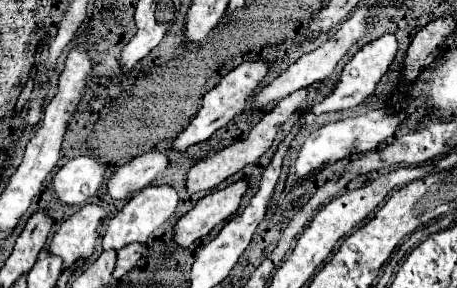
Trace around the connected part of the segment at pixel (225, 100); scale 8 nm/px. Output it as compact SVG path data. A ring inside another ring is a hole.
M245 61L239 67L235 67L233 71L229 71L225 77L221 77L221 81L203 97L203 105L201 105L199 113L193 117L189 127L183 133L179 133L179 137L173 141L173 147L179 151L185 151L189 145L195 145L195 143L209 139L217 129L221 129L231 119L241 115L247 109L247 103L249 103L251 95L255 93L257 85L263 81L263 77L267 73L269 73L267 61Z

